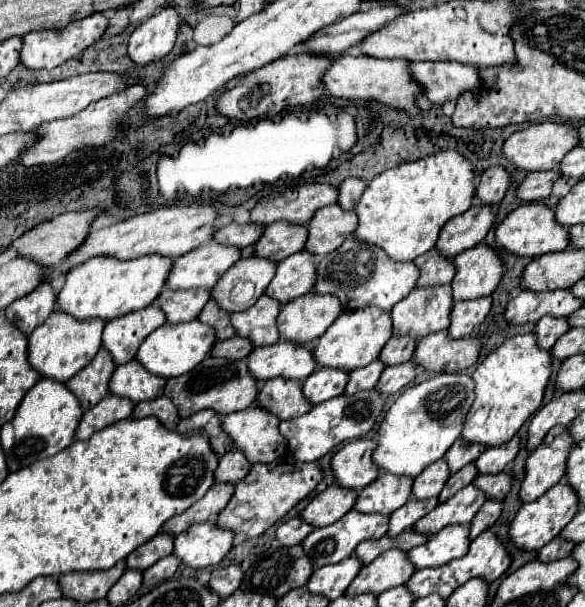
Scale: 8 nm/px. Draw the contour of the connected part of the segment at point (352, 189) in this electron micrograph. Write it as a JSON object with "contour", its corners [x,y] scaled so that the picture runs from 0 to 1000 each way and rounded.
{"contour":[[[595,292],[581,308],[581,321],[578,321],[578,334],[585,338],[585,344],[605,344],[605,338],[615,331],[619,318],[626,311],[626,298],[612,295],[612,292]]]}

